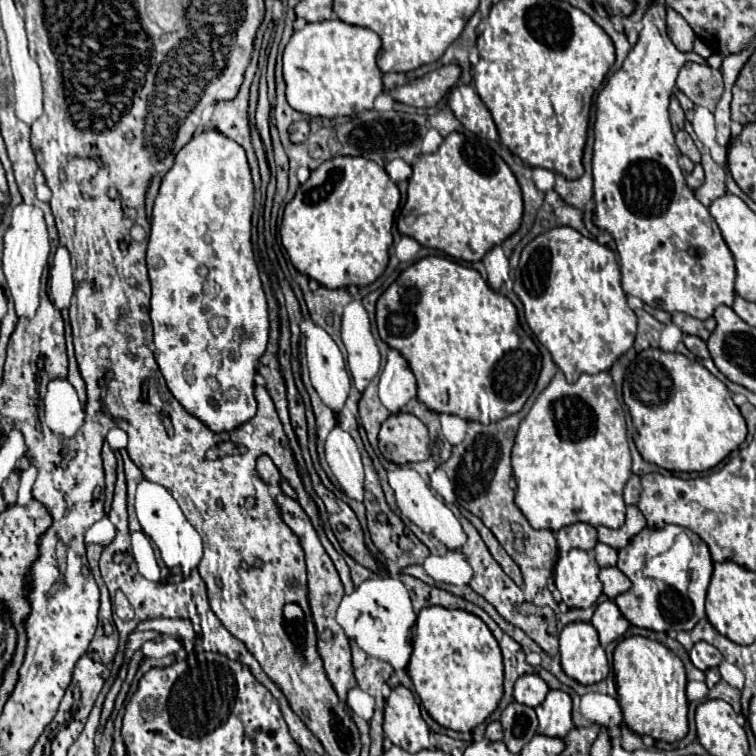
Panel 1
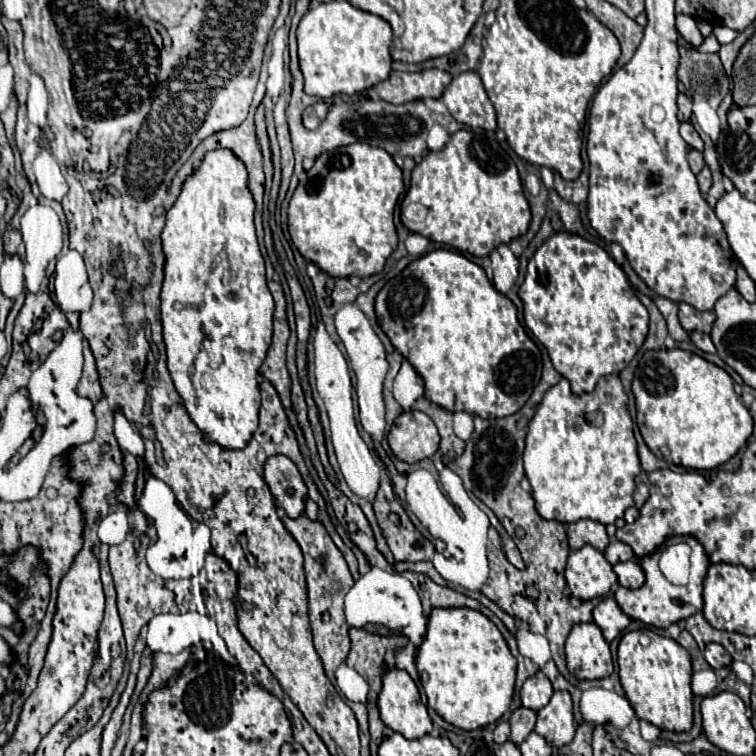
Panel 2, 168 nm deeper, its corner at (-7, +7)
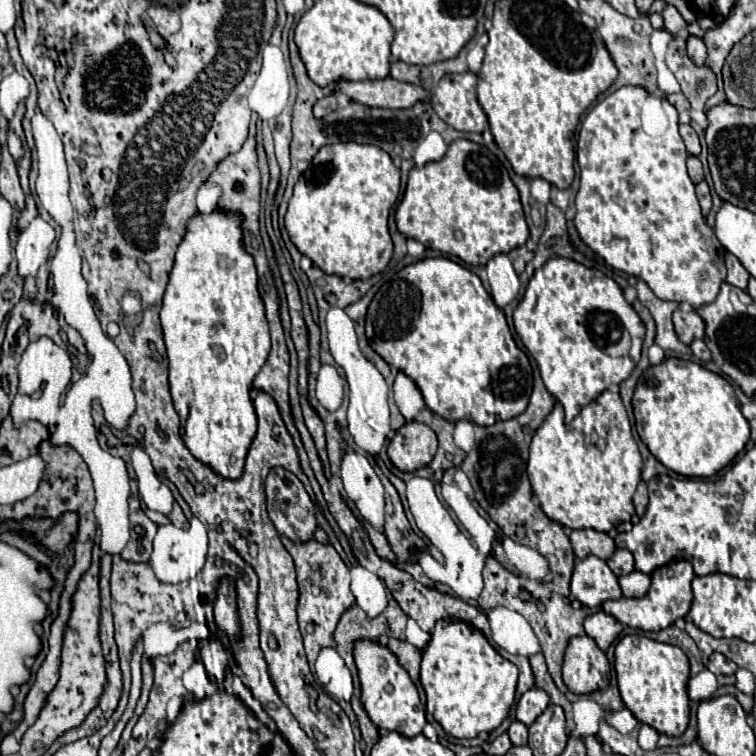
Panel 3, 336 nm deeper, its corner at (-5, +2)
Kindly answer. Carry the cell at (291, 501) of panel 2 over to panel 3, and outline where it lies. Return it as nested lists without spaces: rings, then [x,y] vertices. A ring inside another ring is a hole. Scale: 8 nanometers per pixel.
[[[275,467],[267,481],[265,481],[265,493],[267,493],[267,511],[269,517],[275,525],[275,529],[279,531],[279,535],[289,537],[293,543],[305,543],[311,541],[317,529],[317,521],[315,521],[315,505],[311,501],[311,497],[307,495],[303,483],[289,471]]]

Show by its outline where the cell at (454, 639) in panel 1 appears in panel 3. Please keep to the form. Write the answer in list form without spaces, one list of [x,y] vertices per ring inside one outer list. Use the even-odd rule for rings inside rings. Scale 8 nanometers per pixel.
[[[441,619],[437,621],[435,629],[431,631],[431,641],[423,649],[421,661],[421,683],[427,695],[427,711],[435,717],[435,721],[457,739],[471,739],[483,731],[497,729],[503,719],[509,715],[509,709],[515,703],[515,689],[517,689],[517,667],[501,657],[489,641],[483,637],[481,631],[473,629],[473,625],[457,619]]]

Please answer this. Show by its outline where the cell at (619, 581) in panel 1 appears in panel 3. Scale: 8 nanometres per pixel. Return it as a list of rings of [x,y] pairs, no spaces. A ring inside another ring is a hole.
[[[633,571],[629,575],[619,577],[619,585],[621,585],[625,597],[643,597],[649,591],[651,577],[641,571]]]

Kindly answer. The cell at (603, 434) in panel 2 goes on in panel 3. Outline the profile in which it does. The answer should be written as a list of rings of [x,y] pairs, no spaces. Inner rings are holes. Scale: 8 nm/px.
[[[605,391],[587,405],[569,425],[563,423],[563,407],[557,403],[531,441],[529,481],[541,509],[551,521],[571,529],[611,531],[631,521],[633,493],[641,481],[641,453],[619,393]]]

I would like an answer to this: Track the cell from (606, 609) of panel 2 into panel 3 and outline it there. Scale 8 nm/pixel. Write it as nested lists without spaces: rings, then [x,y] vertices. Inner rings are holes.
[[[597,611],[597,613],[593,613],[593,615],[589,615],[585,619],[585,633],[603,651],[607,651],[609,645],[619,637],[621,629],[623,629],[623,625],[615,617],[611,617],[611,615],[603,613],[603,611]]]

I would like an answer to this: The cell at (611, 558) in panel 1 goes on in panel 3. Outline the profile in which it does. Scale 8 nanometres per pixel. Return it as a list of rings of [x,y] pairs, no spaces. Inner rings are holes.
[[[617,549],[613,553],[611,559],[607,559],[607,565],[611,567],[611,571],[619,577],[619,575],[627,575],[631,571],[635,571],[635,561],[629,549]]]

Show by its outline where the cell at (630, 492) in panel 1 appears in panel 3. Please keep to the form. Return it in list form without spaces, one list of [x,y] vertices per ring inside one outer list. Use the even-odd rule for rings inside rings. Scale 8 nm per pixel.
[[[641,481],[641,483],[637,485],[635,495],[633,495],[633,505],[635,505],[635,511],[637,511],[637,515],[639,515],[639,517],[645,513],[647,503],[649,503],[649,501],[647,501],[647,485]]]

